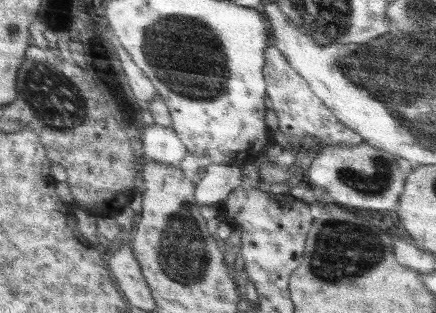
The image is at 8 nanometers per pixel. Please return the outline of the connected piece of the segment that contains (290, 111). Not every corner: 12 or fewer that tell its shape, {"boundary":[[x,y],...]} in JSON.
{"boundary":[[264,54],[266,95],[296,151],[359,145],[287,58]]}

